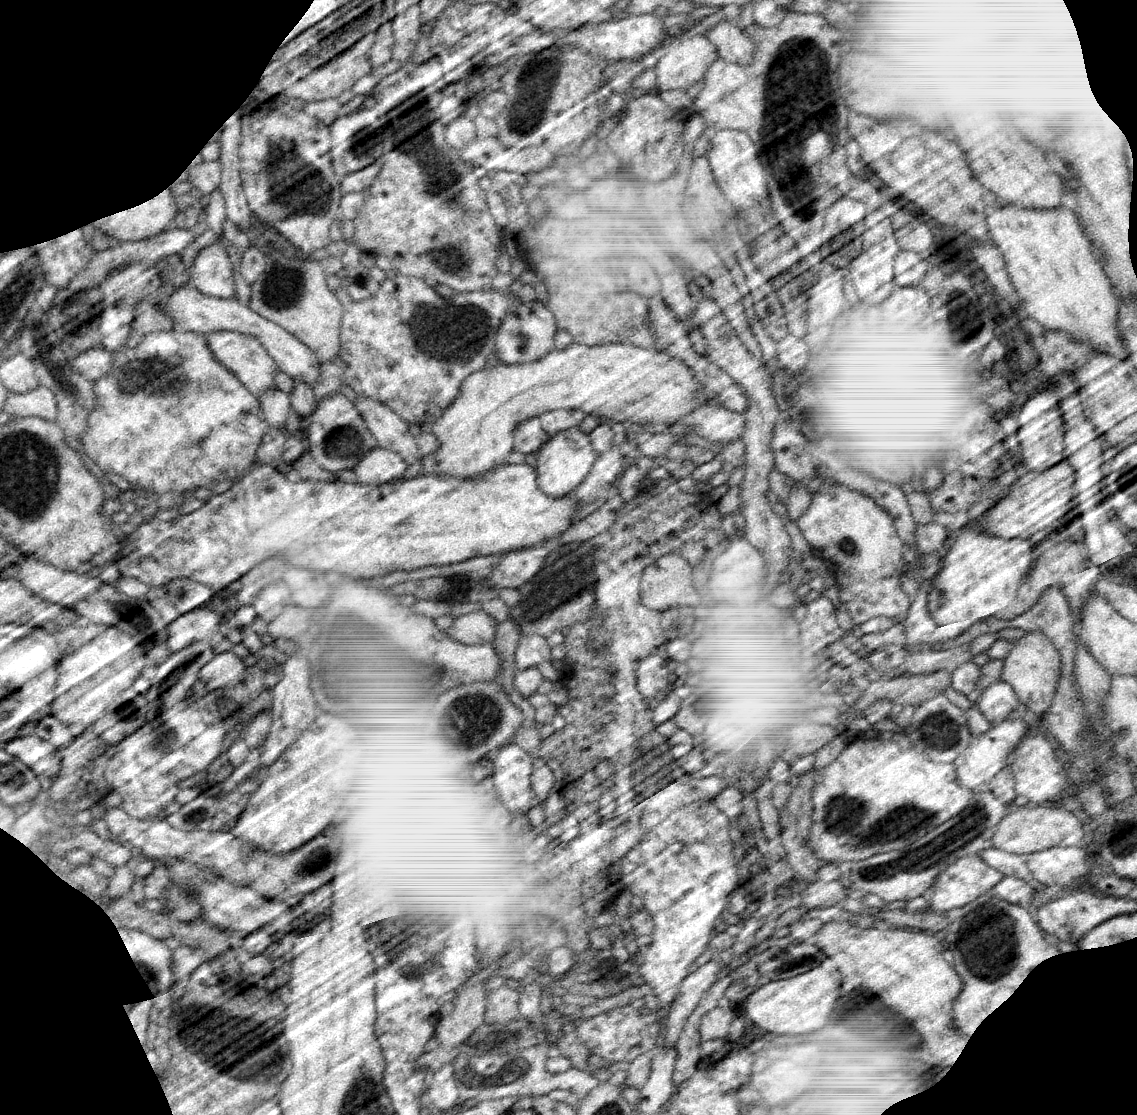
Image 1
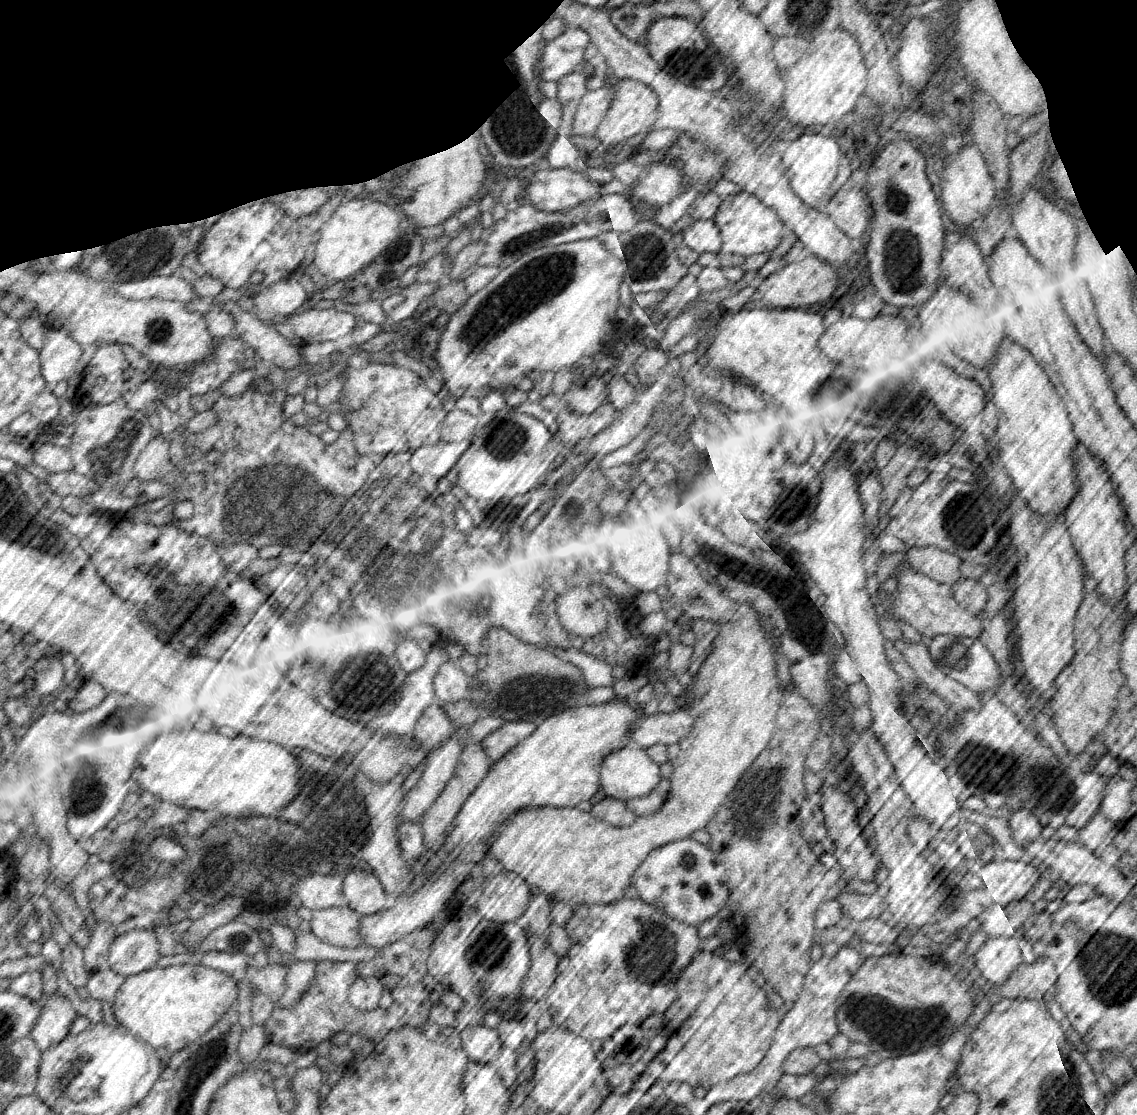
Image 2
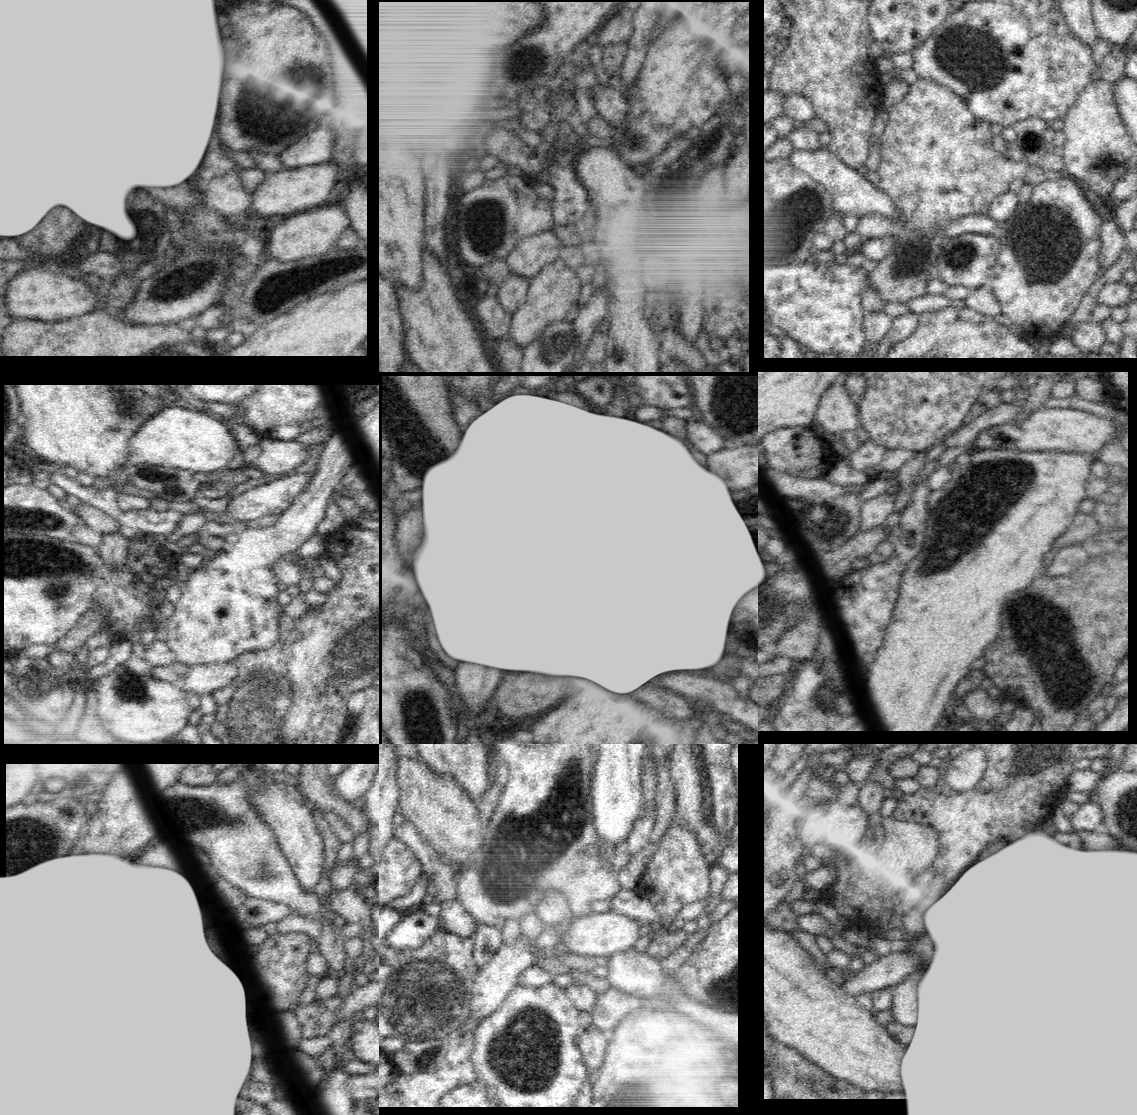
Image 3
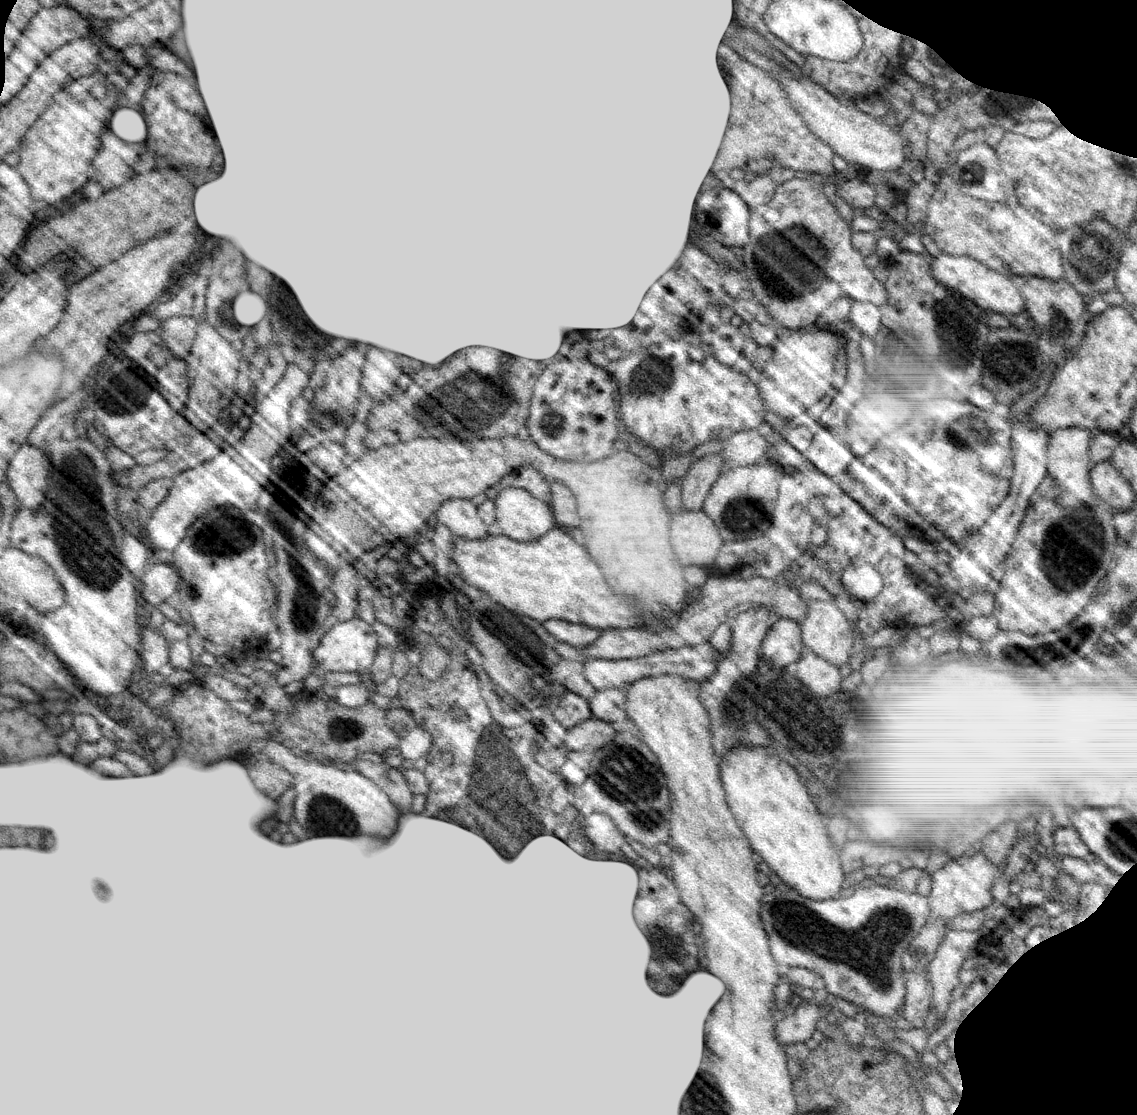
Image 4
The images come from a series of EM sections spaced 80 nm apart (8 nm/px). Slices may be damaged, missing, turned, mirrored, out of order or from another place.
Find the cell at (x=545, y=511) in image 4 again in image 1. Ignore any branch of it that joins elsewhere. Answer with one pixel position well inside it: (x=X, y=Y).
(x=565, y=457)

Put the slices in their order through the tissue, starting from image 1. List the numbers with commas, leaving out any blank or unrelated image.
1, 3, 2, 4

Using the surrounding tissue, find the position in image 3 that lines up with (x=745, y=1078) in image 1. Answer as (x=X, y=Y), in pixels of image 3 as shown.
(x=280, y=389)

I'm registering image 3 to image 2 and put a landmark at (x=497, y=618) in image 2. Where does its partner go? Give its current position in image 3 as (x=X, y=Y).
(x=987, y=819)

